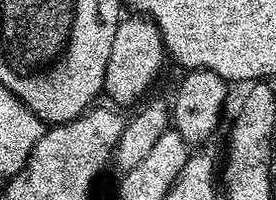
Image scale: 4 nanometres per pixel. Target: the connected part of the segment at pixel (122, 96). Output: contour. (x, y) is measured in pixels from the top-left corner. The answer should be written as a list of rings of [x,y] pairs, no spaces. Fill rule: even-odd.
[[[146,16],[127,17],[120,21],[117,32],[113,32],[113,48],[109,48],[103,81],[103,94],[111,97],[110,101],[119,108],[134,107],[134,102],[154,84],[155,77],[163,66],[163,58],[165,62],[163,37],[154,22]]]

